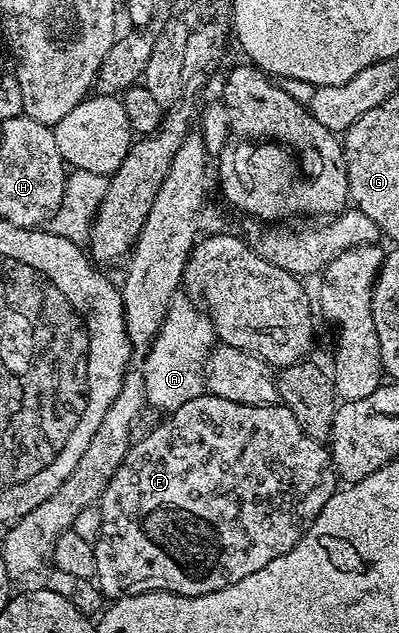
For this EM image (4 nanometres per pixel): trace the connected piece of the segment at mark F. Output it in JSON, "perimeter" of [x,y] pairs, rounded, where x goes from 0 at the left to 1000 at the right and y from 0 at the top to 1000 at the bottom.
{"perimeter":[[[506,622],[479,629],[479,635],[459,635],[459,641],[431,646],[421,657],[424,664],[409,665],[396,676],[378,678],[356,695],[351,690],[331,703],[313,731],[293,744],[293,750],[248,791],[256,828],[251,845],[238,855],[243,867],[238,921],[251,926],[258,938],[276,949],[371,935],[506,942],[529,938],[539,932],[559,932],[589,919],[609,919],[619,907],[639,907],[639,900],[659,900],[669,888],[689,888],[689,882],[727,872],[764,848],[789,818],[799,818],[810,799],[820,799],[820,793],[850,771],[850,754],[842,739],[835,738],[827,709],[807,697],[779,692],[779,686],[764,682],[759,671],[712,637],[619,641],[599,635],[569,635],[569,629]]]}

